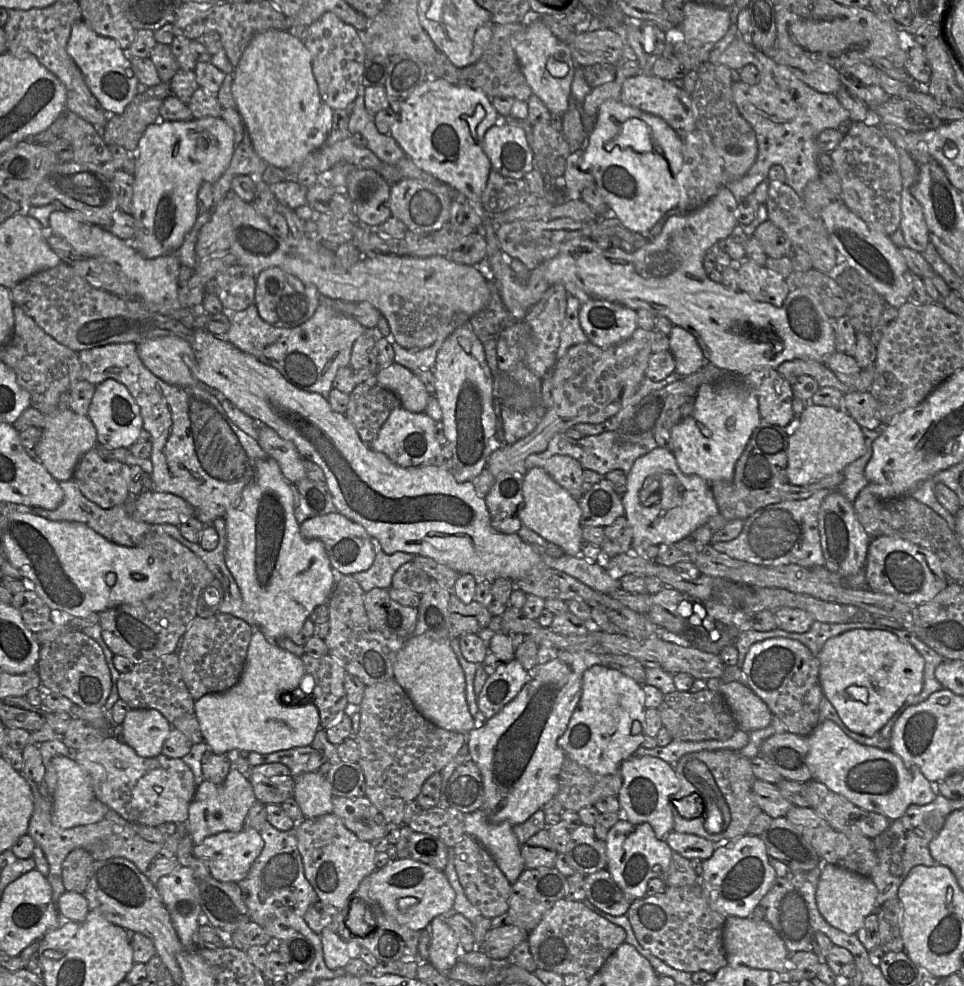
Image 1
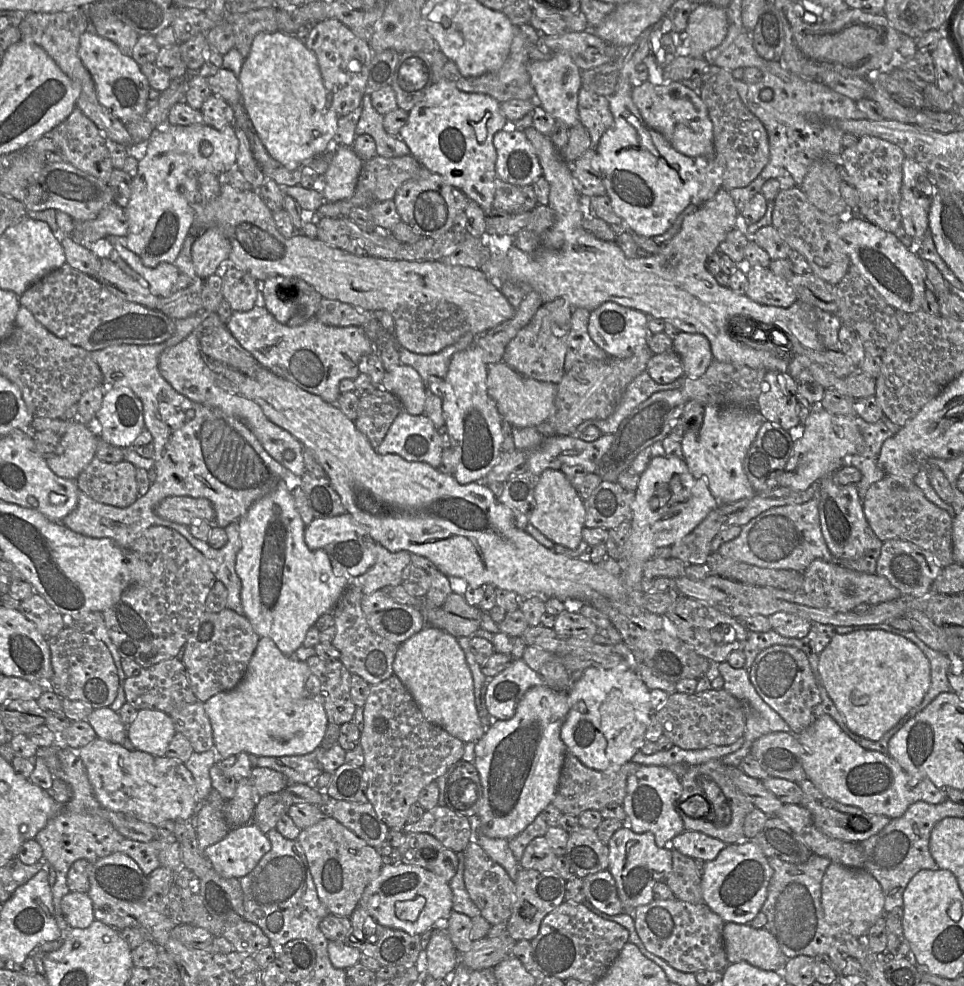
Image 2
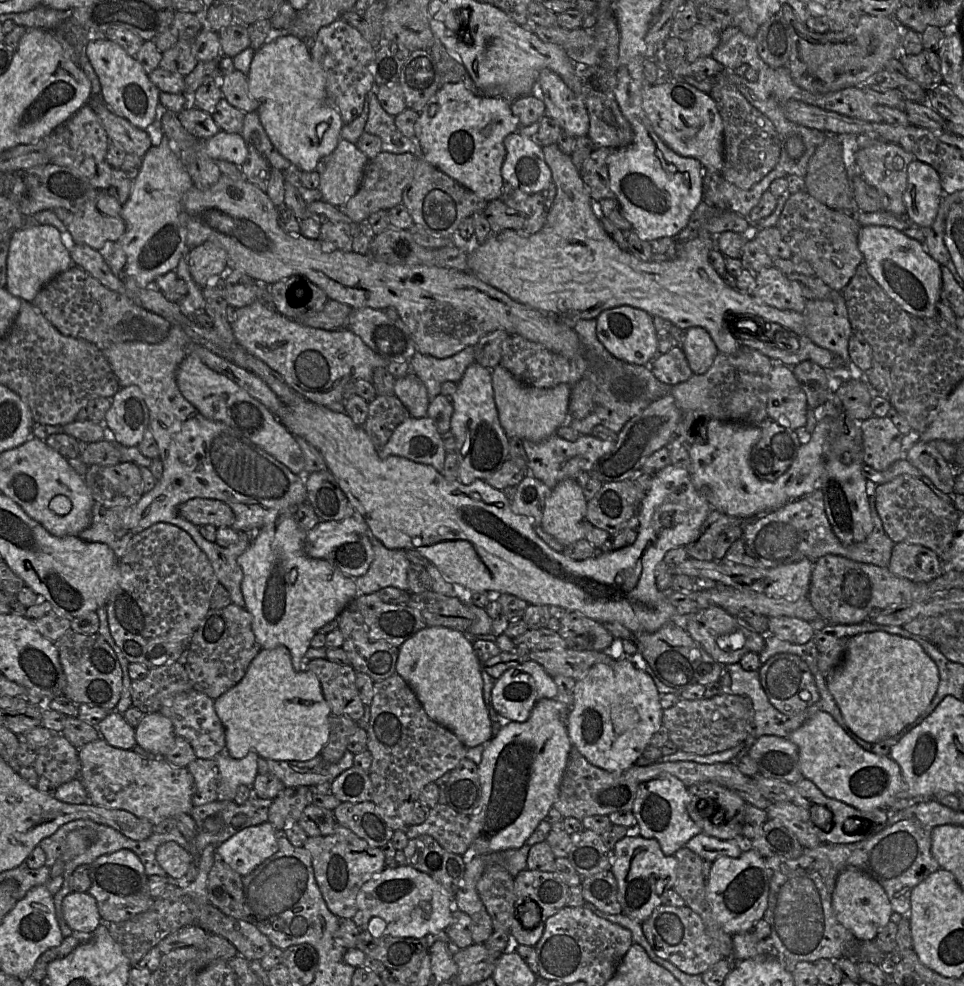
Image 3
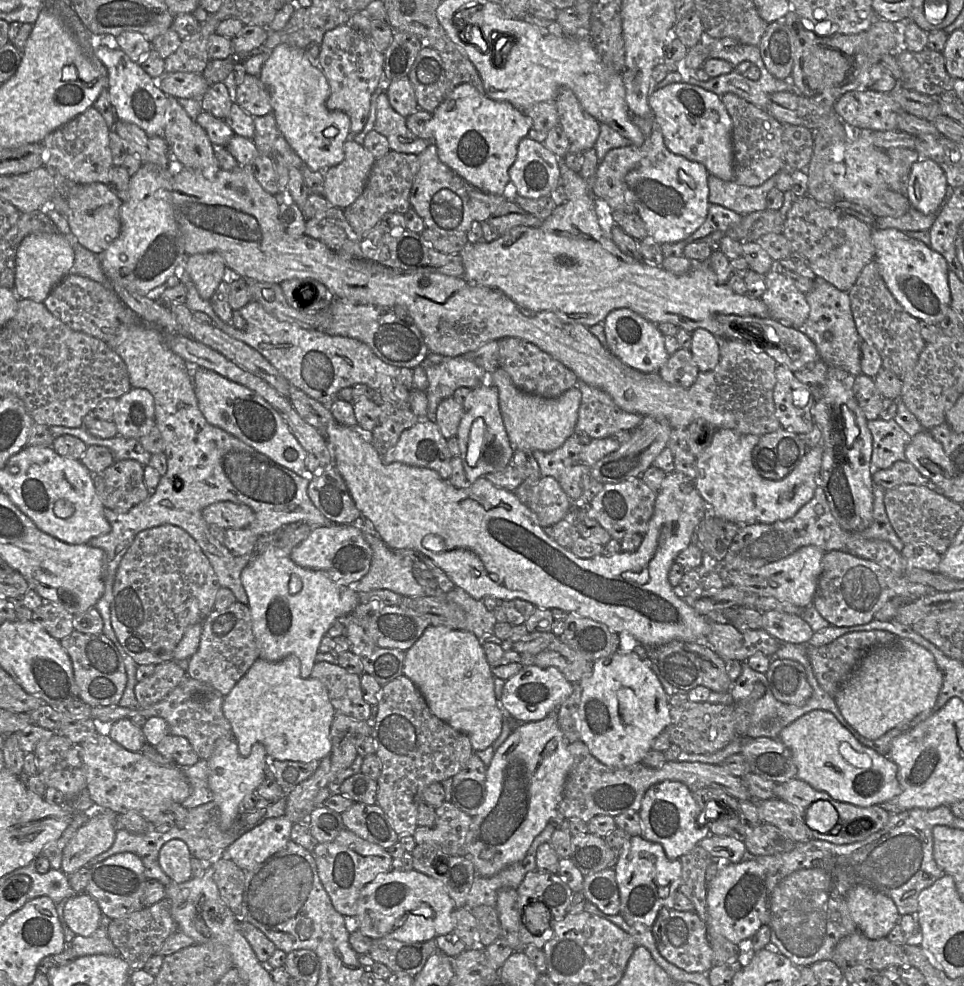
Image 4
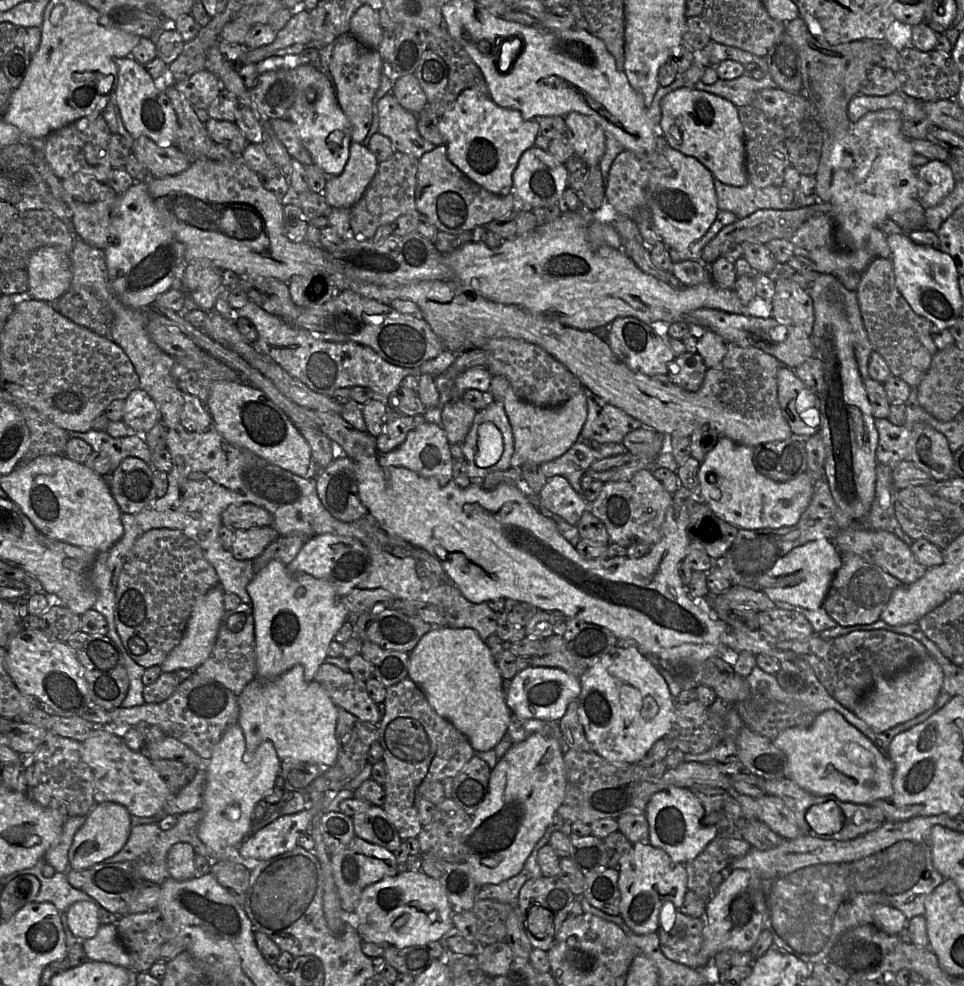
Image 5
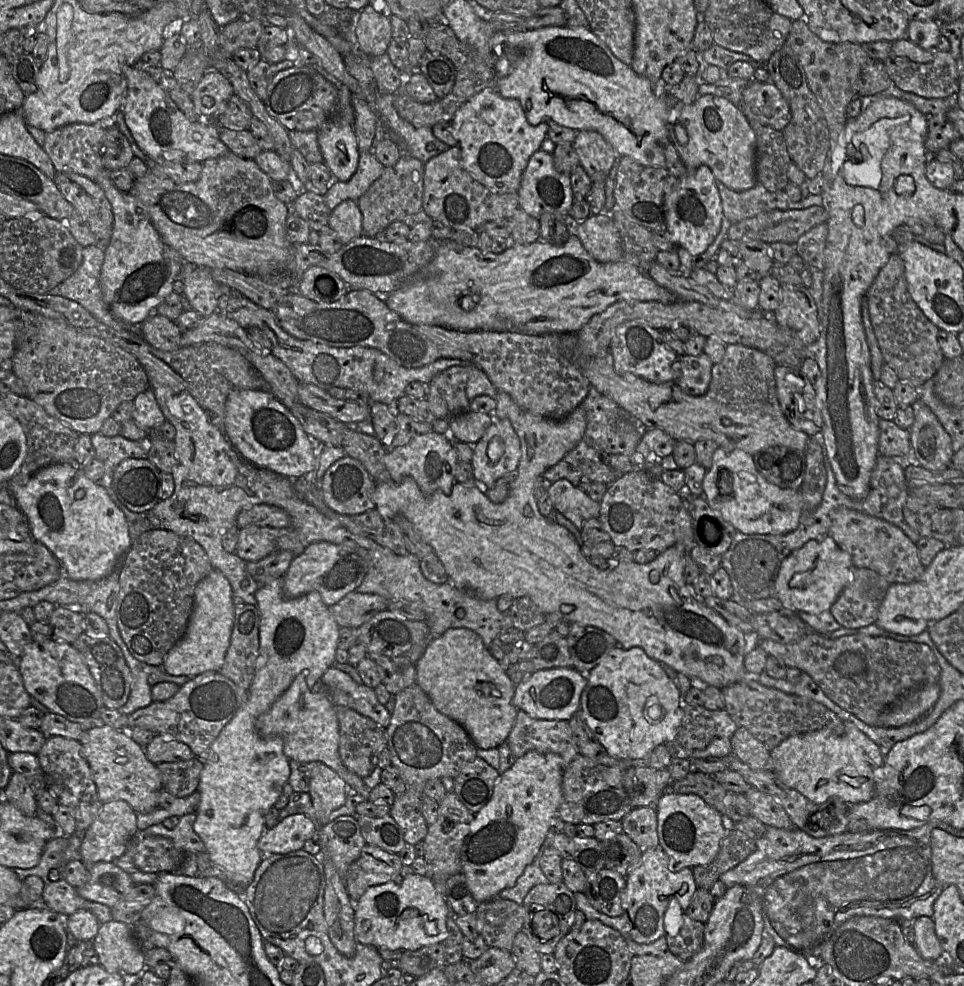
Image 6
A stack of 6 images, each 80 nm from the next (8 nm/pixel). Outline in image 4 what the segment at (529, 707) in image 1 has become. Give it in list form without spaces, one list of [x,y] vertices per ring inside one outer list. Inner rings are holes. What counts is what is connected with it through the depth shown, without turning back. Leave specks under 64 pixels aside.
[[[556,712],[539,722],[520,723],[495,751],[487,766],[485,797],[466,835],[466,856],[480,876],[494,876],[509,865],[520,862],[533,840],[557,811],[563,795],[565,780],[571,767],[567,742],[556,723]]]

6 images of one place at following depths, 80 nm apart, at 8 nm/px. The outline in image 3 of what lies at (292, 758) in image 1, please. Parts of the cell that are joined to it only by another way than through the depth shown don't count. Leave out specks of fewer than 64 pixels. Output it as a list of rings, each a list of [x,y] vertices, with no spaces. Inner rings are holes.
[[[346,751],[336,763],[325,762],[321,755],[308,761],[267,759],[269,772],[275,775],[284,787],[315,786],[331,783],[343,771],[354,767],[353,753]]]

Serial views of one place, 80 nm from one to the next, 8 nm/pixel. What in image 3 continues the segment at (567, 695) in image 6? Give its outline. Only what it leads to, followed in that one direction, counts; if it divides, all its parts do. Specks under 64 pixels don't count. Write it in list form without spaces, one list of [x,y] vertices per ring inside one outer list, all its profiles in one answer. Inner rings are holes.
[[[528,660],[508,669],[495,680],[491,691],[491,704],[493,709],[502,718],[512,722],[522,723],[528,720],[536,703],[542,699],[555,699],[557,686],[541,665]]]

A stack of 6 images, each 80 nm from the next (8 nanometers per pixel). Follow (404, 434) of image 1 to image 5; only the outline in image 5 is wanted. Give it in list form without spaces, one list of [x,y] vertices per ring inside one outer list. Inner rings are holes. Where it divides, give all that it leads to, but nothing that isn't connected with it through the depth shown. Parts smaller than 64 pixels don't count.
[[[425,421],[407,434],[405,441],[395,450],[378,455],[382,467],[399,466],[416,472],[423,477],[433,477],[441,485],[452,480],[454,458],[450,452],[450,442],[445,431],[436,424]]]

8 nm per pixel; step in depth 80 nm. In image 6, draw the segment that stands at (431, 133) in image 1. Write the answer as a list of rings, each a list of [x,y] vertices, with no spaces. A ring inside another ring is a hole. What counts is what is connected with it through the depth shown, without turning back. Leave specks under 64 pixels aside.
[[[483,89],[473,95],[455,113],[451,122],[452,134],[461,149],[461,161],[477,181],[497,194],[517,193],[522,174],[533,153],[540,150],[541,143],[547,137],[548,123],[531,125],[527,122],[525,112],[517,99],[502,97],[496,89]]]

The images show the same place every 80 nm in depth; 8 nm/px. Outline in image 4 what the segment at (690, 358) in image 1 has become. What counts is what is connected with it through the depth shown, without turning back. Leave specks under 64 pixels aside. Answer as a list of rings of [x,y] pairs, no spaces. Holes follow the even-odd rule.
[[[698,328],[692,333],[690,352],[700,372],[714,369],[720,360],[718,339],[706,329]]]

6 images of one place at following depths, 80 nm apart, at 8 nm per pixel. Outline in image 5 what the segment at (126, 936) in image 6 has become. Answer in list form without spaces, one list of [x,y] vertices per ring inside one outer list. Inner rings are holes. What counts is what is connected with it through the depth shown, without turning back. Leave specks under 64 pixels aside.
[[[101,924],[93,938],[81,942],[87,960],[107,962],[130,969],[130,958],[118,940],[115,924]]]

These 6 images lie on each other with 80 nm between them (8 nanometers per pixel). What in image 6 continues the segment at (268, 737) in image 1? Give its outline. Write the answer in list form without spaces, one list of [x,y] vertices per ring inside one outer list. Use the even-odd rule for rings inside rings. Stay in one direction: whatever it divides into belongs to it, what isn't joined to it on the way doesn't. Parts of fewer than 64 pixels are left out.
[[[308,670],[299,673],[270,709],[258,717],[255,727],[262,737],[280,736],[283,740],[283,752],[289,760],[321,762],[334,770],[358,795],[368,800],[371,789],[341,761],[339,722],[334,705],[324,692],[313,692],[307,686],[307,675]]]

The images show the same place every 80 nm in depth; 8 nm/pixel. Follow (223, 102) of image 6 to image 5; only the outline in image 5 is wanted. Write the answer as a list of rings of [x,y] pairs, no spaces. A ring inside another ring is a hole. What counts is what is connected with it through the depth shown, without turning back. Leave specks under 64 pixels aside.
[[[206,69],[194,73],[187,79],[172,83],[194,107],[205,110],[223,89],[221,80]]]

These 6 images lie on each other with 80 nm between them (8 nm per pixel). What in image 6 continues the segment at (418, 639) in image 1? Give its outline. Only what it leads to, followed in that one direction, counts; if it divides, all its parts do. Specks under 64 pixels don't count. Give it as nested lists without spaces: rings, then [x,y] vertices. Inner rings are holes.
[[[448,629],[430,641],[415,668],[416,684],[439,712],[467,731],[477,748],[498,748],[506,742],[518,712],[512,703],[515,685],[476,632]]]

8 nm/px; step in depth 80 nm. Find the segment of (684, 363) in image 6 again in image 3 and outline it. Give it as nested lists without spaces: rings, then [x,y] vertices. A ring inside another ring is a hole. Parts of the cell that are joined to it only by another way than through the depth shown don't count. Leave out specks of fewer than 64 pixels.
[[[674,347],[666,353],[658,354],[650,362],[649,367],[659,381],[671,386],[685,382],[693,375],[680,347]]]

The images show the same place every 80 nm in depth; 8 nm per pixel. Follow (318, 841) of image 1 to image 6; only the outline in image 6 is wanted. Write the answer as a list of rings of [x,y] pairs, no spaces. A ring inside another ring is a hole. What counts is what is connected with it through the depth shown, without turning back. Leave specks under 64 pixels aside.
[[[366,844],[343,879],[351,902],[357,903],[366,889],[371,886],[389,881],[401,882],[402,867],[398,854]]]

